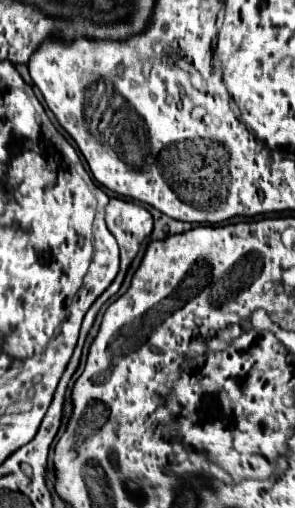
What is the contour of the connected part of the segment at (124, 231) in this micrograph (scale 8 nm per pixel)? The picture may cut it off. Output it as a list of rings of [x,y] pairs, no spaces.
[[[114,197],[106,207],[106,225],[120,245],[118,275],[124,275],[138,255],[144,239],[152,233],[152,215],[138,203]]]

